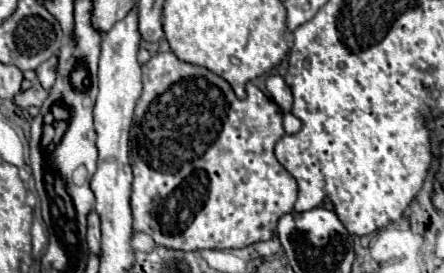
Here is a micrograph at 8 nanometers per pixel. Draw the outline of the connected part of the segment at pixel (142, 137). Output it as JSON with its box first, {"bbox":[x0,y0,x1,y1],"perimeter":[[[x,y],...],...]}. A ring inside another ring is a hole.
{"bbox":[130,52,298,252],"perimeter":[[[172,52],[152,56],[142,66],[142,82],[144,92],[130,130],[134,232],[146,232],[158,246],[182,252],[246,248],[274,238],[280,216],[294,212],[298,196],[296,178],[274,156],[276,142],[286,134],[278,104],[252,82],[246,84],[246,98],[240,100],[224,78],[182,62]]]}

